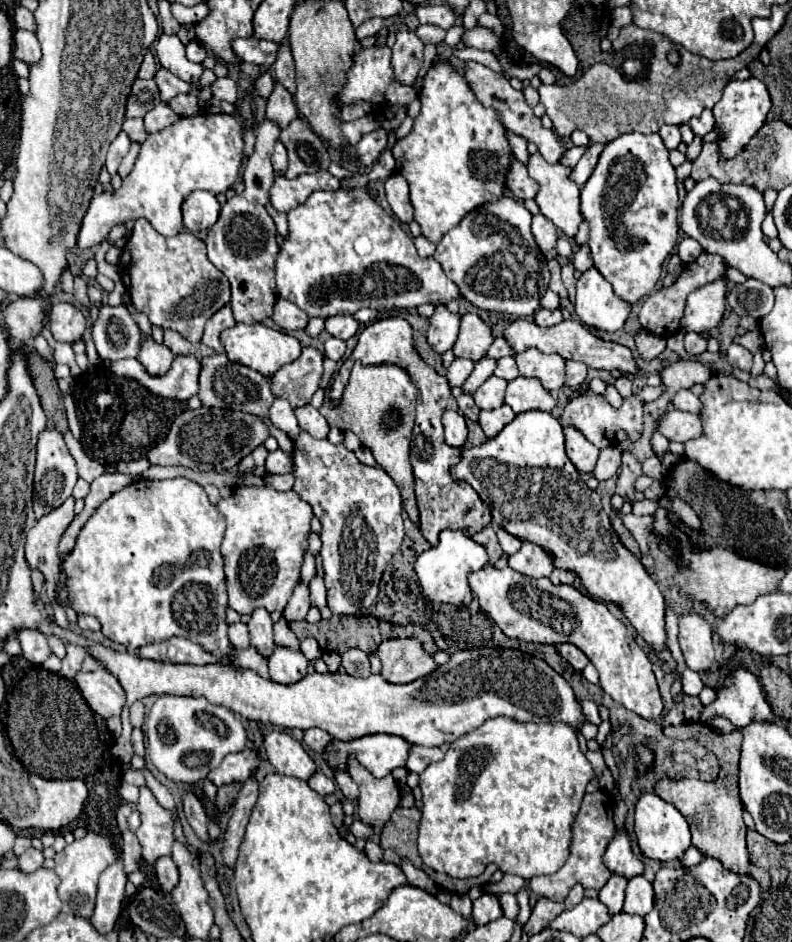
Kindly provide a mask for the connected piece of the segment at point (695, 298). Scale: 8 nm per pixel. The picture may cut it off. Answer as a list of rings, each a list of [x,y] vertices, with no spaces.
[[[715,280],[687,298],[685,316],[681,320],[681,328],[685,332],[709,332],[713,330],[725,312],[725,296],[727,296],[727,280]]]

